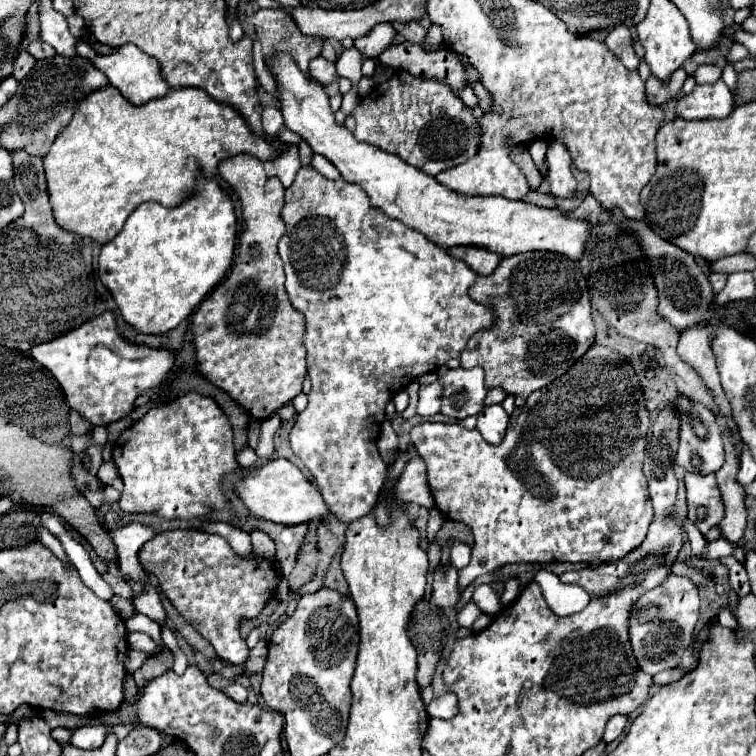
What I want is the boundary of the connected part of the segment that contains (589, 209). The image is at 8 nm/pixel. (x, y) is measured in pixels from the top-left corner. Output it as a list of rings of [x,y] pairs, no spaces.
[[[587,195],[587,197],[581,201],[581,205],[579,205],[577,209],[573,209],[569,215],[571,215],[571,217],[583,217],[583,219],[589,219],[591,223],[597,223],[599,217],[601,217],[601,213],[603,213],[601,203],[599,203],[593,195]]]

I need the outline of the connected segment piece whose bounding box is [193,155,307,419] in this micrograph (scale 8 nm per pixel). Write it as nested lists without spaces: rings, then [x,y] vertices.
[[[235,155],[219,163],[219,175],[235,189],[243,207],[245,229],[239,239],[239,253],[231,275],[209,293],[209,297],[199,305],[193,315],[193,335],[197,361],[201,373],[219,389],[227,391],[251,417],[265,419],[269,413],[277,411],[289,403],[297,393],[301,393],[303,379],[307,375],[305,363],[305,317],[297,313],[285,291],[283,261],[277,253],[277,243],[285,233],[285,223],[281,219],[281,209],[285,205],[283,185],[275,177],[267,177],[263,163],[251,155]]]

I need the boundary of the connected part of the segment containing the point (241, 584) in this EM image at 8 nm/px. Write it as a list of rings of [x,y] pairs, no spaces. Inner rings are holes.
[[[177,529],[159,533],[147,541],[139,553],[139,563],[147,573],[153,573],[159,579],[163,593],[215,647],[219,659],[233,665],[245,665],[249,647],[239,637],[239,621],[243,617],[257,617],[273,597],[281,573],[271,559],[241,559],[221,535]]]

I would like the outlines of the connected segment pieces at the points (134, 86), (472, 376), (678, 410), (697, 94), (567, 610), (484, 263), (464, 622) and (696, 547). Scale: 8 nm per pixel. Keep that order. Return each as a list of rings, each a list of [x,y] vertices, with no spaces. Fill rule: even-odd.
[[[81,39],[77,41],[75,49],[77,49],[79,55],[85,55],[85,57],[89,57],[93,63],[97,63],[97,67],[107,75],[109,83],[111,83],[113,87],[117,87],[117,89],[127,97],[127,101],[131,101],[133,105],[145,105],[145,103],[157,99],[157,97],[163,97],[163,95],[169,91],[169,83],[165,81],[159,63],[157,63],[153,57],[149,57],[145,51],[141,51],[137,45],[133,45],[133,43],[127,43],[127,45],[119,47],[119,49],[117,49],[115,53],[111,53],[111,55],[97,55],[97,53],[95,53],[85,41],[81,41]]]
[[[481,367],[449,369],[449,373],[443,375],[441,381],[445,387],[441,413],[453,419],[463,419],[477,415],[483,409],[487,387],[485,371]]]
[[[683,393],[677,395],[673,409],[679,419],[679,449],[677,449],[675,461],[681,467],[685,467],[685,471],[691,471],[691,473],[717,471],[721,467],[721,461],[725,459],[725,453],[723,453],[723,443],[721,443],[721,435],[719,435],[713,413],[703,403],[697,403]]]
[[[719,79],[713,85],[697,85],[691,95],[685,95],[677,103],[677,115],[683,119],[725,119],[733,109],[735,109],[735,97],[727,89],[723,79]]]
[[[537,571],[535,573],[535,583],[541,587],[547,605],[553,609],[557,615],[573,615],[589,603],[589,595],[577,587],[577,585],[565,585],[559,581],[559,577],[551,571]]]
[[[459,245],[459,247],[451,247],[449,253],[455,259],[465,261],[477,275],[489,275],[495,271],[495,267],[501,261],[499,253],[493,253],[485,247],[475,247],[475,245]]]
[[[469,601],[469,603],[465,603],[463,609],[457,613],[457,621],[459,621],[461,627],[471,627],[471,625],[481,617],[481,615],[491,617],[489,613],[481,613],[481,609],[479,609],[473,601]]]
[[[689,519],[683,521],[683,531],[685,531],[685,535],[687,535],[689,545],[693,545],[693,547],[691,547],[693,553],[695,553],[697,557],[703,555],[703,553],[707,551],[707,547],[709,547],[709,541],[705,541],[705,537],[699,533],[699,529],[697,529]]]

